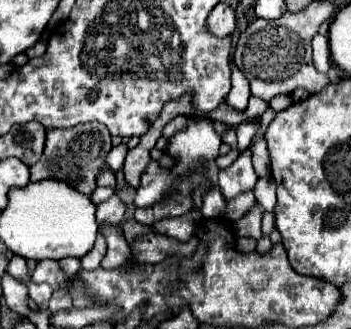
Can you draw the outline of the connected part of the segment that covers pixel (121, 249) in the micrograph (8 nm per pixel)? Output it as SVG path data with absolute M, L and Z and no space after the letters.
M100 226L100 232L106 236L106 242L108 242L108 252L102 260L102 268L120 268L122 264L126 264L130 260L130 248L124 240L122 228L120 226L114 226L114 228Z

